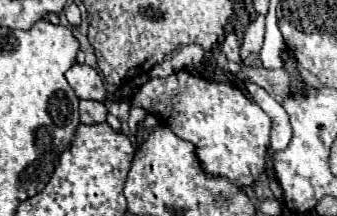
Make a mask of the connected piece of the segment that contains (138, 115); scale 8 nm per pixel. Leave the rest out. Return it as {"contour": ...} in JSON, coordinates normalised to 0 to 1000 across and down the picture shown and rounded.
{"contour":[[[395,500],[383,509],[383,593],[389,593],[389,620],[407,620],[407,565],[418,565],[424,546],[436,537],[430,500]]]}

